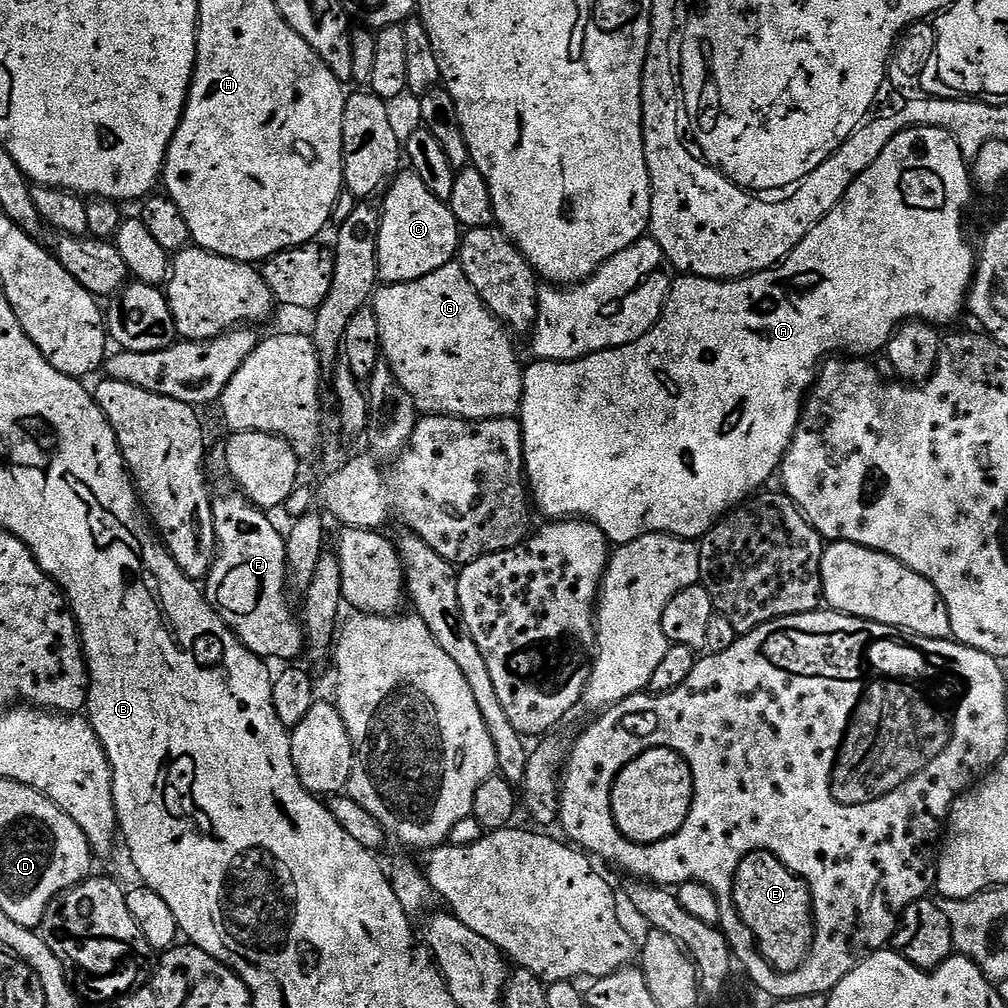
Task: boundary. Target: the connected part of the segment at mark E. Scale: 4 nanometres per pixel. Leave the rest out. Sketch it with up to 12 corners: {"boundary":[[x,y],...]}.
{"boundary":[[763,849],[730,878],[730,899],[779,973],[812,947],[803,880]]}

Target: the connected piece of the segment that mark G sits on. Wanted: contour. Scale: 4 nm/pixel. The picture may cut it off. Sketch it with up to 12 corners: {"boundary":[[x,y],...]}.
{"boundary":[[453,262],[375,289],[420,414],[520,410],[513,337]]}

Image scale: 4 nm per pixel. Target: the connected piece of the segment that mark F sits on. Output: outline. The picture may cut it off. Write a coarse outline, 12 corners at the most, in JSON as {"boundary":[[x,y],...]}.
{"boundary":[[243,494],[212,500],[205,600],[265,661],[292,662],[286,536]]}

